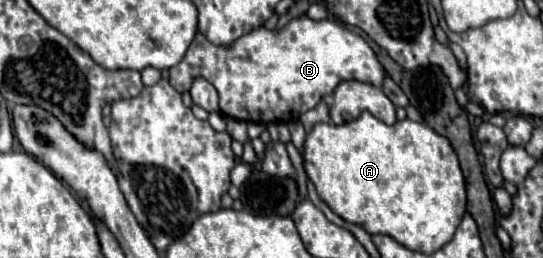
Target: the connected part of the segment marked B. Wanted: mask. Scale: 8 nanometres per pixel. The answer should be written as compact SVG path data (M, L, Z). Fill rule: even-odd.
M300 16L288 22L282 30L266 30L264 26L260 26L258 30L252 30L250 34L238 38L230 48L216 46L198 32L182 62L170 68L170 84L182 94L190 88L196 76L204 76L210 84L214 84L220 98L220 112L224 116L244 122L268 124L274 120L296 120L300 114L312 110L326 94L332 94L334 88L344 80L360 80L374 86L382 86L386 70L382 68L374 50L362 36L354 34L352 30L340 26L330 18L314 22L308 16Z

